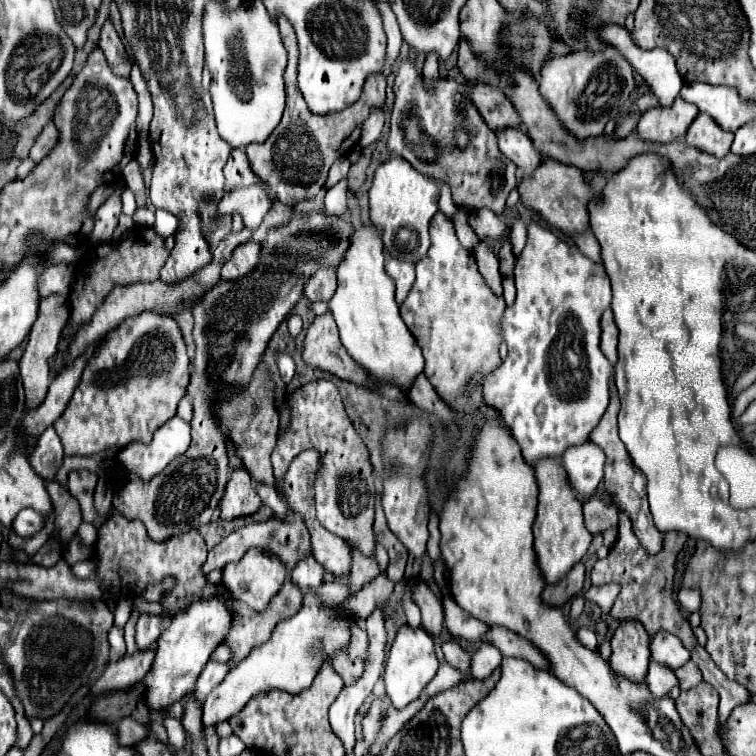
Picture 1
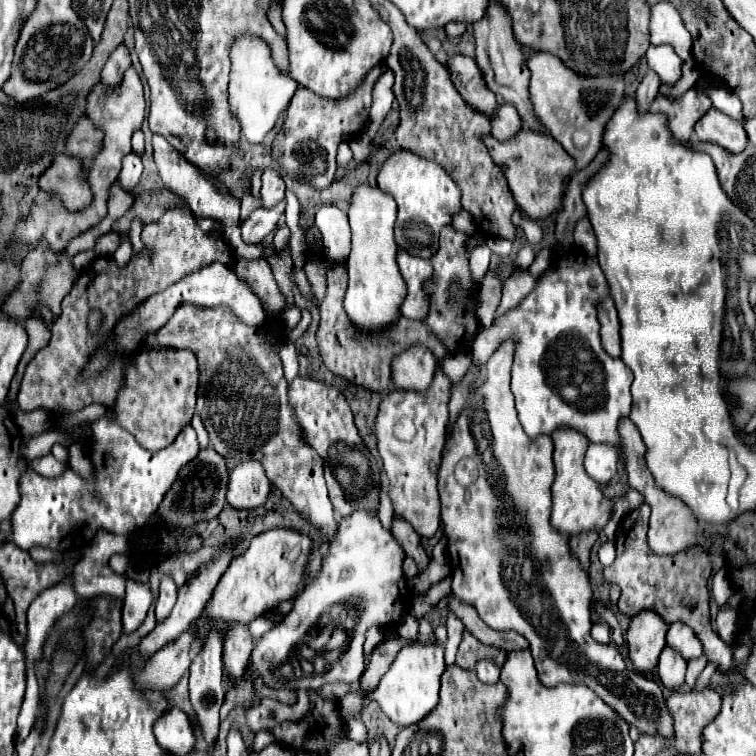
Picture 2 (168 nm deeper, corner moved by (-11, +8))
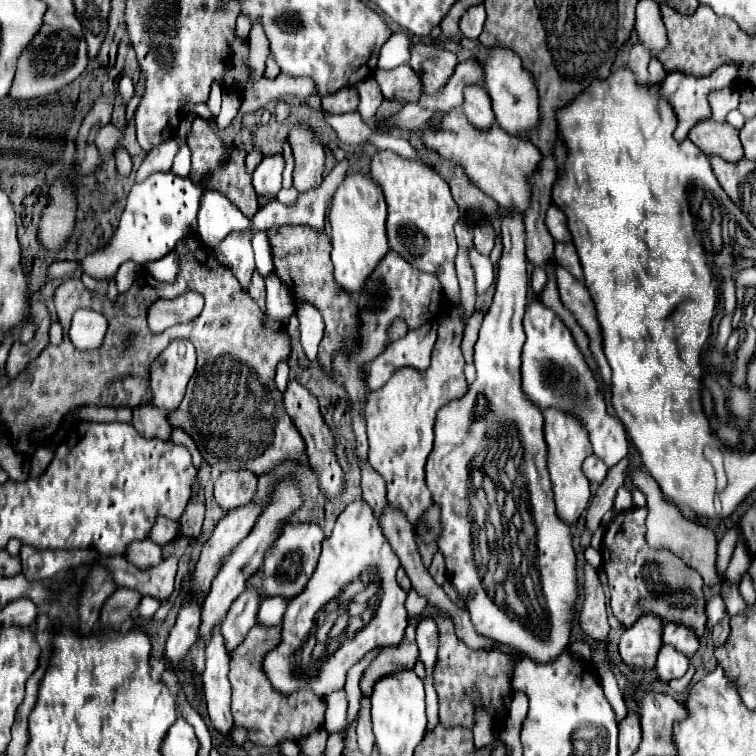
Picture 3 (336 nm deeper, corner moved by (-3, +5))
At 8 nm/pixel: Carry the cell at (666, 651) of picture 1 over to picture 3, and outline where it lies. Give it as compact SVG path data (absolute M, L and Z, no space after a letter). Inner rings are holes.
M665 623L665 627L663 627L663 643L673 645L675 649L679 649L687 657L693 657L693 653L699 649L697 633L691 627L679 625L679 623Z

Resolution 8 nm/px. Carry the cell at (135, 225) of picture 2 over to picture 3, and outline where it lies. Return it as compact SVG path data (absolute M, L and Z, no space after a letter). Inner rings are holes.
M127 261L119 267L117 275L115 275L115 283L117 283L117 289L119 293L127 293L135 281L135 273L137 273L137 265L133 261Z

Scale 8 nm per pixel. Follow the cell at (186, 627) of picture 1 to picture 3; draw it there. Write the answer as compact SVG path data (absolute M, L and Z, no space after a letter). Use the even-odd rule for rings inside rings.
M287 523L283 527L283 533L279 535L279 541L275 541L275 545L271 545L271 549L267 551L263 567L253 577L249 577L247 587L259 589L259 593L263 593L263 597L279 595L279 597L293 599L295 595L299 595L305 589L305 585L309 581L305 567L311 567L311 573L315 571L323 539L325 539L325 535L319 525L313 525L313 523L291 525L291 523ZM295 589L297 589L297 593L295 593Z

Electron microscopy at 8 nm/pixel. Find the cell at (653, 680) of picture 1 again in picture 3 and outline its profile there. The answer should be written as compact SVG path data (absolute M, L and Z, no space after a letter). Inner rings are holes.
M663 645L663 649L659 651L659 657L657 657L657 677L667 683L671 679L679 679L687 673L687 667L689 667L689 659L679 653L675 647L671 645Z

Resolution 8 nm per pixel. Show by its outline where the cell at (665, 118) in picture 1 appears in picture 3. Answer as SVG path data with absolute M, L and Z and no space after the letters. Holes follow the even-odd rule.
M721 65L715 73L711 73L709 77L693 77L689 73L683 73L683 71L671 71L667 73L667 77L663 79L663 83L657 87L657 93L661 97L665 97L673 109L675 109L675 115L677 115L677 129L675 129L675 139L677 141L683 141L687 137L687 133L699 123L699 121L705 121L705 119L711 119L711 107L709 107L709 93L713 91L719 91L719 89L725 89L729 87L737 77L737 69L735 67L729 67L729 65Z

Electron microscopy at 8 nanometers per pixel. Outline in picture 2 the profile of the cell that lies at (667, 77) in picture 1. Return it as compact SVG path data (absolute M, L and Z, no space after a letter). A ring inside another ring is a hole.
M663 44L661 50L647 50L645 54L647 58L647 64L653 72L657 72L657 76L661 78L663 84L669 84L669 86L675 86L677 80L681 78L681 68L683 68L683 60L677 56L677 52Z

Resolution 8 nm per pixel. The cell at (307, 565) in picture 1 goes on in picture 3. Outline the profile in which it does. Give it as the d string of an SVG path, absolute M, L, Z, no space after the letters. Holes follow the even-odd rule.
M267 597L259 609L259 625L279 625L287 609L287 599L283 597Z

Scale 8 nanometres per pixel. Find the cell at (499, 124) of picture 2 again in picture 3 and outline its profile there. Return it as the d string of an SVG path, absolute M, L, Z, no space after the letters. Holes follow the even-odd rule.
M465 85L463 87L463 111L471 125L479 125L479 129L487 129L495 121L495 113L491 109L491 99L481 85Z

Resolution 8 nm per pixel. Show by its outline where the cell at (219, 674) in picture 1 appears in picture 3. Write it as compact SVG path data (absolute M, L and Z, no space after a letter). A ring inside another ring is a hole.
M245 589L233 601L231 609L227 611L225 621L221 623L221 631L225 637L227 651L235 649L235 645L239 645L239 641L243 641L243 637L247 635L247 629L257 625L259 605L261 605L261 597L255 589Z

